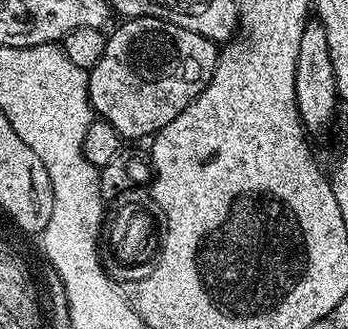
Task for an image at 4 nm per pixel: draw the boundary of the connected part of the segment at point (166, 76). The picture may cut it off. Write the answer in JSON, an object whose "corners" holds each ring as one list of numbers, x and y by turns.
{"corners":[[134,16,126,19,122,28,108,33,103,58,88,69,89,101,94,113,100,119,107,121,122,141,152,138,167,126,193,99,211,82,217,69,219,48,216,43,203,34,195,34,195,30,183,30,183,26,175,26,163,18,154,16]]}

